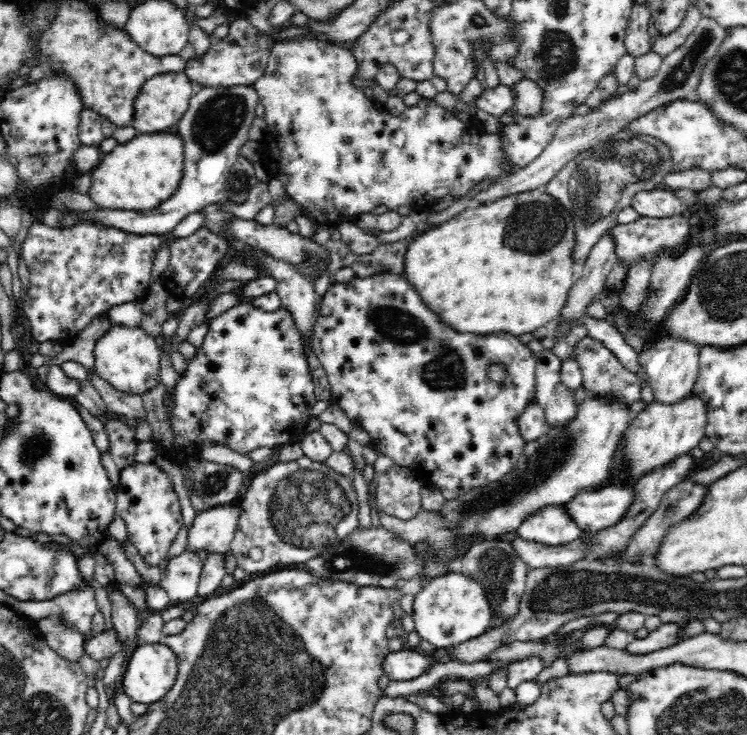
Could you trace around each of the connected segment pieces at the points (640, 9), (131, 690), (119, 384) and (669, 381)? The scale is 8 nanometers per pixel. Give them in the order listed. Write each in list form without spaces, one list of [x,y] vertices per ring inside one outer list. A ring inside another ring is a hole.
[[[637,3],[634,5],[632,14],[630,14],[624,46],[626,54],[633,56],[634,59],[648,54],[653,46],[654,38],[650,37],[647,31],[650,14],[651,11],[648,7]]]
[[[162,641],[141,643],[129,656],[123,677],[124,687],[122,690],[130,699],[134,702],[145,702],[150,706],[153,702],[164,698],[164,695],[172,690],[172,686],[178,678],[178,657],[172,648]]]
[[[113,323],[108,330],[96,339],[94,345],[94,368],[98,375],[114,388],[126,393],[142,395],[158,385],[158,370],[160,370],[160,347],[154,337],[149,335],[140,325],[130,327]]]
[[[666,334],[652,347],[639,353],[642,374],[652,387],[656,401],[672,404],[692,392],[699,376],[700,352],[700,345]]]

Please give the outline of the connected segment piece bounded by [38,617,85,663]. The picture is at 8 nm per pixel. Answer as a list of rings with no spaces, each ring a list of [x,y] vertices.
[[[55,617],[48,620],[40,619],[39,628],[43,632],[49,647],[56,652],[60,658],[68,662],[80,662],[85,652],[80,632],[71,632],[69,628],[63,626],[63,622],[55,620]]]

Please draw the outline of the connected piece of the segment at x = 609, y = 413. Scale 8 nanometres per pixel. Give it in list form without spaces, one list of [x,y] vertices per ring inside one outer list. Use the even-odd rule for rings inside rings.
[[[592,393],[589,394],[579,404],[576,418],[566,428],[550,428],[538,440],[526,443],[524,452],[522,452],[522,456],[518,460],[518,466],[516,466],[516,470],[512,474],[504,476],[500,482],[494,482],[494,484],[470,490],[468,494],[464,494],[464,496],[460,496],[456,500],[448,500],[440,515],[434,515],[432,512],[421,510],[412,520],[398,520],[398,518],[390,517],[379,508],[375,498],[375,490],[371,493],[368,488],[367,500],[374,500],[369,502],[370,508],[376,509],[376,514],[384,527],[390,529],[390,531],[394,531],[394,533],[398,533],[400,537],[408,539],[410,543],[416,543],[422,539],[426,539],[430,543],[432,562],[418,574],[421,582],[425,583],[429,579],[450,572],[444,571],[445,565],[449,564],[449,558],[455,553],[452,530],[448,529],[450,526],[457,525],[463,532],[482,532],[484,534],[482,539],[496,539],[498,538],[497,534],[517,530],[524,517],[532,514],[532,512],[536,512],[536,510],[540,510],[542,506],[565,506],[582,488],[589,487],[590,490],[598,488],[608,478],[616,446],[619,444],[620,437],[628,430],[633,416],[635,414],[630,410],[630,406],[626,405],[624,399],[618,397],[618,395],[612,395],[611,397],[600,395],[598,397],[598,395],[592,395]],[[460,519],[465,520],[463,527],[457,524],[457,521]]]

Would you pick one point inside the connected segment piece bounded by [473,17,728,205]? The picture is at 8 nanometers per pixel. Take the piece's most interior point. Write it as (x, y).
(680, 72)

